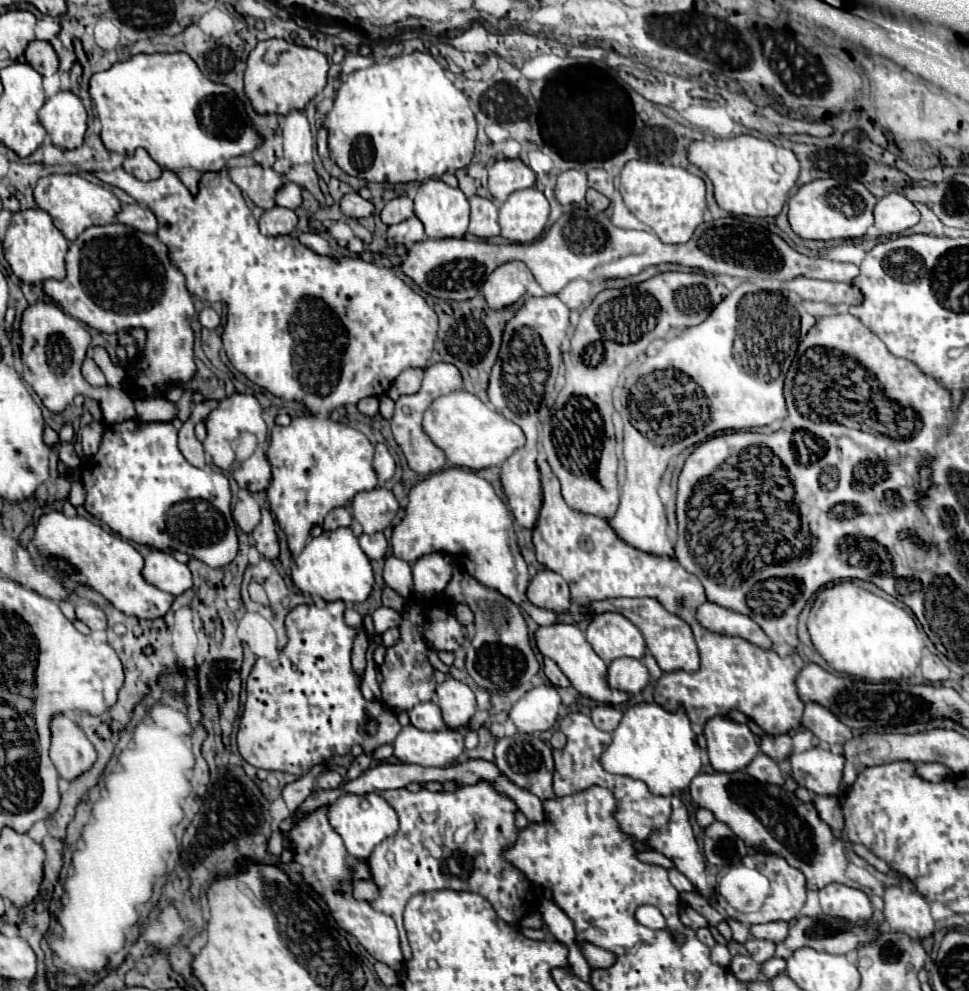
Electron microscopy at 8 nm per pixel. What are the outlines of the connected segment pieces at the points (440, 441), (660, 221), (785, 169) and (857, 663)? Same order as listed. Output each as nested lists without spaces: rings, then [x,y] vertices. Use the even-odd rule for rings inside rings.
[[[453,391],[435,399],[425,413],[423,429],[431,441],[445,451],[451,465],[475,471],[503,465],[513,455],[513,451],[525,445],[525,435],[519,425],[505,419],[499,411],[485,405],[477,395],[467,391]]]
[[[629,161],[623,171],[621,171],[621,195],[629,211],[643,223],[647,223],[655,235],[665,241],[665,243],[687,243],[695,231],[695,227],[703,221],[703,211],[705,211],[705,183],[681,169],[681,167],[671,167],[663,165],[657,161]]]
[[[737,135],[731,139],[693,141],[687,149],[687,159],[699,167],[713,183],[715,201],[721,209],[733,215],[775,217],[781,213],[789,191],[799,177],[799,161],[793,151],[777,147],[767,139],[753,135]]]
[[[851,581],[835,583],[833,587],[825,587],[817,593],[817,599],[809,613],[807,627],[809,627],[809,635],[815,649],[835,671],[861,677],[871,683],[879,683],[885,679],[893,679],[893,681],[909,679],[915,673],[923,655],[923,635],[919,633],[913,617],[905,609],[897,607],[895,603],[883,597],[877,597],[875,593]]]

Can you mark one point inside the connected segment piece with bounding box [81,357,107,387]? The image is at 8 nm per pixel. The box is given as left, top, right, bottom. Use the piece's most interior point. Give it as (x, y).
(92, 373)

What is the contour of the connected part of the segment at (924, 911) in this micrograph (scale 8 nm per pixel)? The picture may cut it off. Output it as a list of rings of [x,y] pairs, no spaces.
[[[887,887],[885,895],[885,921],[893,931],[905,933],[911,939],[925,939],[933,935],[935,921],[929,903],[919,893],[907,893],[901,887]]]

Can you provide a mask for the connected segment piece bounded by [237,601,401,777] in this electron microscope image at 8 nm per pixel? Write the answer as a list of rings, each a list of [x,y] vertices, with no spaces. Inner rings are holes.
[[[343,601],[327,603],[327,607],[323,609],[315,605],[297,605],[285,617],[287,645],[281,649],[279,657],[273,661],[257,659],[247,679],[247,701],[237,733],[239,753],[253,767],[285,771],[301,777],[313,765],[323,763],[333,755],[351,753],[353,745],[361,745],[365,751],[373,751],[381,745],[393,743],[393,739],[401,731],[395,711],[389,711],[389,707],[385,707],[381,701],[367,701],[361,695],[361,679],[353,673],[351,667],[353,639],[357,637],[359,631],[345,625],[343,611],[345,611]],[[367,715],[379,721],[379,729],[375,735],[359,733],[359,725],[367,719]]]

